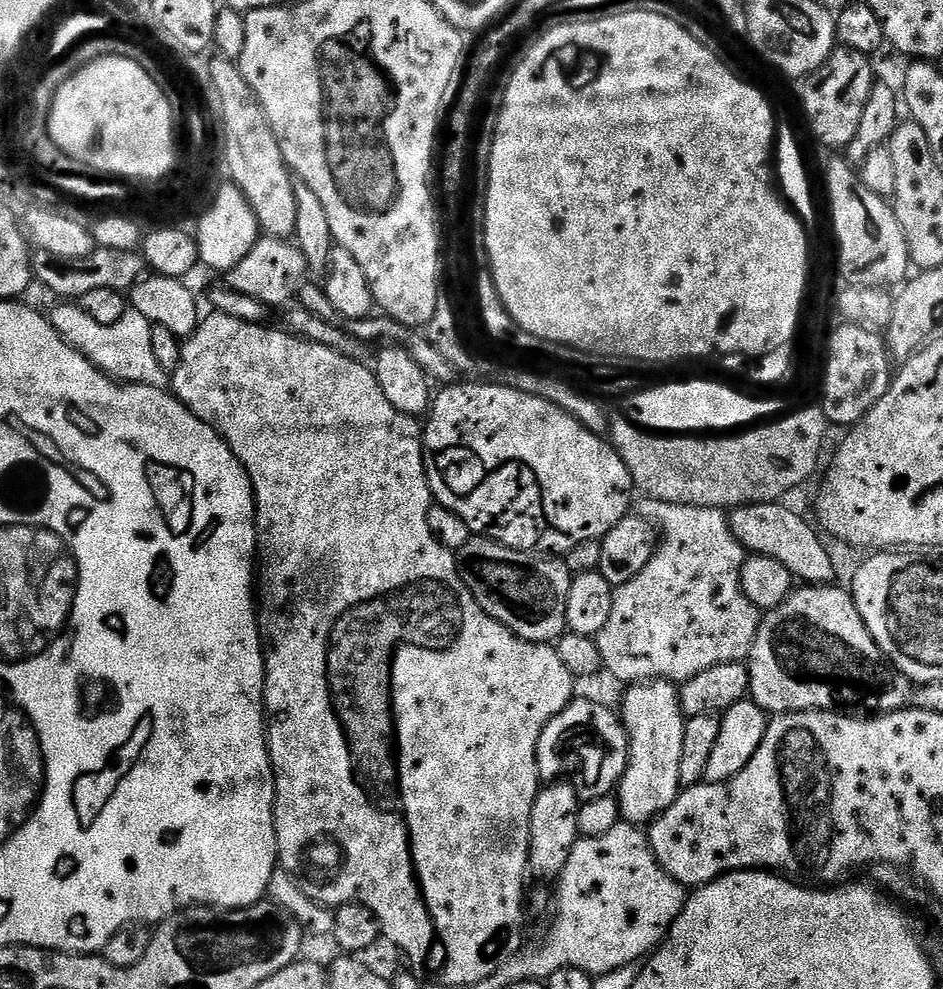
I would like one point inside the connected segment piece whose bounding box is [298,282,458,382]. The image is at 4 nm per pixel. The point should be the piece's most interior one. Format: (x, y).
(379, 329)

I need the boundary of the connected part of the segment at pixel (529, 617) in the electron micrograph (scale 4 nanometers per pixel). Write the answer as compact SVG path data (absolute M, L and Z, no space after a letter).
M473 538L460 548L456 556L456 570L470 594L474 594L478 606L482 606L482 610L494 617L499 624L505 624L515 636L521 636L523 640L533 640L535 644L552 644L564 635L568 626L566 597L570 595L574 574L564 565L563 559L520 552L516 548L499 544L497 540Z

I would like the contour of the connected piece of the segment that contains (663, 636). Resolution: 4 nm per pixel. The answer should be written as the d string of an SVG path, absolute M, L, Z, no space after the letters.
M647 498L641 499L641 501L640 508L638 504L639 515L657 525L662 535L659 537L656 553L652 555L650 562L646 562L646 566L642 566L642 570L638 574L634 574L634 578L630 578L630 582L619 585L612 593L610 618L606 622L606 626L602 626L602 630L594 637L600 651L603 671L605 673L608 671L614 679L621 680L624 686L631 686L646 680L683 682L702 674L702 670L710 670L710 666L738 664L747 661L754 646L754 638L758 634L762 612L761 609L754 606L754 602L750 602L750 598L746 598L746 594L742 594L740 571L746 559L746 550L732 533L732 527L728 524L728 516L718 508L682 506L674 502L662 502L661 500L649 500Z

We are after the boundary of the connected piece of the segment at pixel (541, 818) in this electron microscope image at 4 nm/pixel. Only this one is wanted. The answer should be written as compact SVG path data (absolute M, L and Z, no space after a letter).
M548 782L540 789L530 814L530 850L528 867L531 875L544 880L555 881L570 858L570 850L580 836L578 830L578 810L581 806L576 788L567 782Z

